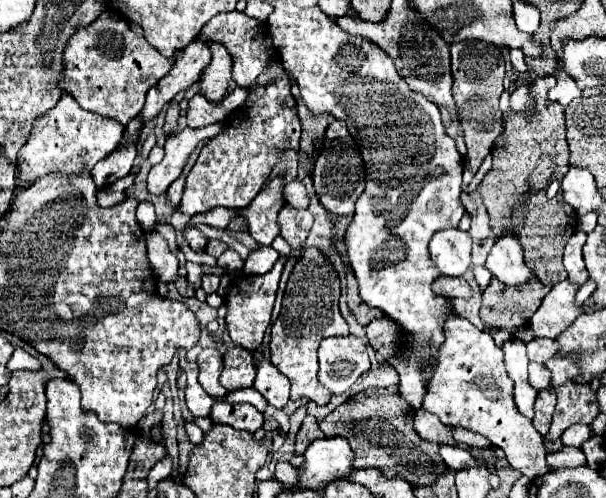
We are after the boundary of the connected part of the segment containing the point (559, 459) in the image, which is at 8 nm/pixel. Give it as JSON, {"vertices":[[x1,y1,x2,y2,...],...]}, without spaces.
{"vertices":[[567,446,567,450,561,450,557,454,549,454,547,456,547,464,551,470,555,468,573,468,573,466,585,466,587,458,585,454,579,450,579,448,573,448,573,446]]}

